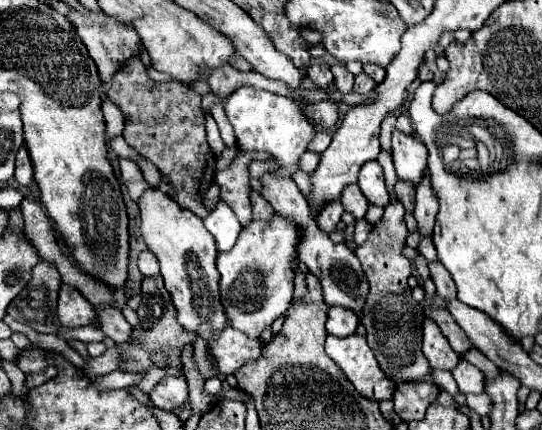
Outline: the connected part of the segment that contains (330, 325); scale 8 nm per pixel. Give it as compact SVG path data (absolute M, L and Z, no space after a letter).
M344 307L328 311L326 331L330 335L334 335L334 337L346 337L346 335L356 333L356 327L358 327L358 317L352 311L346 311Z

